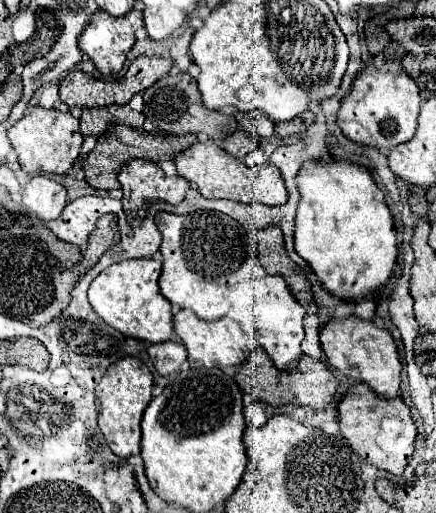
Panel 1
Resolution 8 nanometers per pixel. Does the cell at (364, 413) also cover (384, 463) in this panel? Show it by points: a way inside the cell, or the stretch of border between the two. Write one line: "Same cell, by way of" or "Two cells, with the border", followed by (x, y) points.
Same cell, by way of (375, 450)

